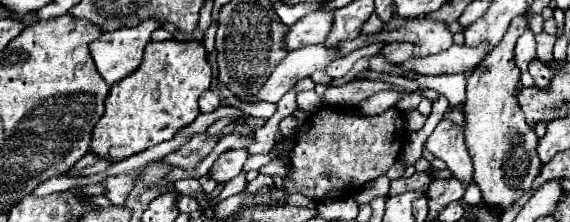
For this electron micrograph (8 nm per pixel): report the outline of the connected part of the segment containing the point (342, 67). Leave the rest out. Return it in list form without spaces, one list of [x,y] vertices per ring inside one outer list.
[[[374,44],[374,46],[366,46],[355,50],[343,58],[329,63],[324,71],[333,79],[341,78],[352,69],[357,60],[365,56],[374,55],[374,52],[378,52],[380,48],[382,48],[382,44]]]

